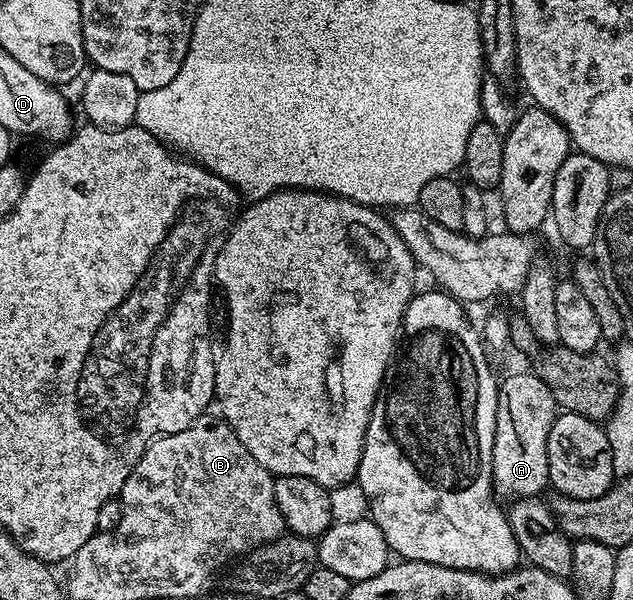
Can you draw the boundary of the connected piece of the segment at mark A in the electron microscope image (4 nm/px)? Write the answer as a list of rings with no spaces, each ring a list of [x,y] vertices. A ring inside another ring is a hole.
[[[535,371],[516,372],[501,379],[496,393],[496,429],[494,430],[494,450],[492,451],[492,487],[497,497],[519,498],[540,496],[548,482],[548,439],[552,423],[556,421],[558,405],[554,394]]]

